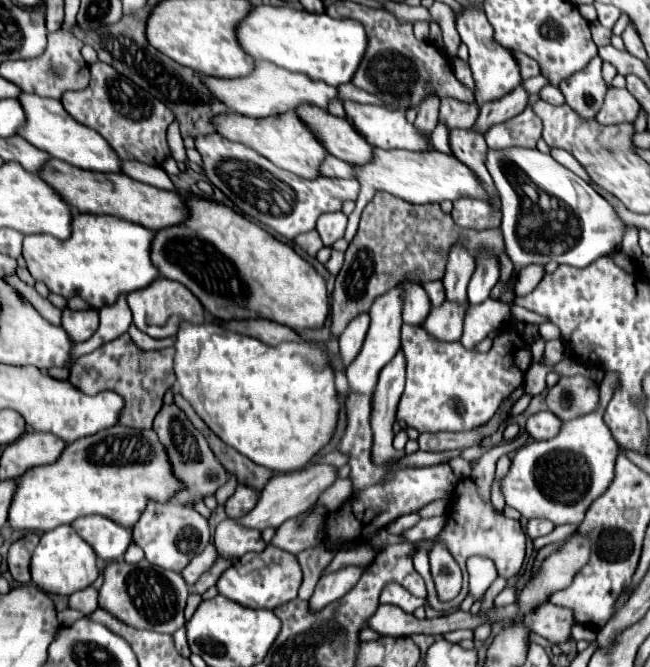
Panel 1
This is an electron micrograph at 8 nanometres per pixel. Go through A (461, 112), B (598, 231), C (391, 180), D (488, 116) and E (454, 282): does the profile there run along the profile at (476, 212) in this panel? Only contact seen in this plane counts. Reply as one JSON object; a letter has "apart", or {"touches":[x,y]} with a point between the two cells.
{"A":"apart","B":{"touches":[501,216]},"C":{"touches":[472,198]},"D":"apart","E":"apart"}

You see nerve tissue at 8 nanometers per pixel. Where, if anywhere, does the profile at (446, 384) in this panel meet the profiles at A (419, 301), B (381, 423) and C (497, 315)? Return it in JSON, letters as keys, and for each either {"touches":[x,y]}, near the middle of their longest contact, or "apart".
{"A":{"touches":[412,324]},"B":{"touches":[405,382]},"C":{"touches":[465,347]}}

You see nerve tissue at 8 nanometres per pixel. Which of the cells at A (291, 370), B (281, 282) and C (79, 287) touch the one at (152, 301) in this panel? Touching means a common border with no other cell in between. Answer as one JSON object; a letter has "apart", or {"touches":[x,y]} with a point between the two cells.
{"A":{"touches":[188,321]},"B":{"touches":[189,290]},"C":{"touches":[144,287]}}

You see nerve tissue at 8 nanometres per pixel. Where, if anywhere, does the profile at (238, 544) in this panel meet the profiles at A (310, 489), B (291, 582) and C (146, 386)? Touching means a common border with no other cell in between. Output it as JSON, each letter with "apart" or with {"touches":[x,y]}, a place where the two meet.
{"A":{"touches":[244,526]},"B":{"touches":[251,551]},"C":"apart"}

